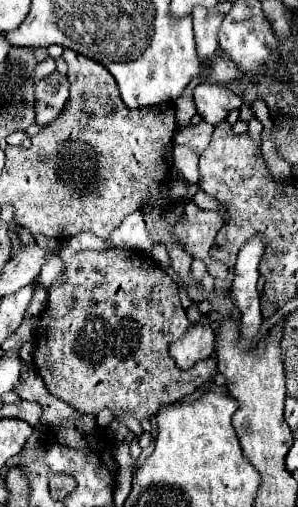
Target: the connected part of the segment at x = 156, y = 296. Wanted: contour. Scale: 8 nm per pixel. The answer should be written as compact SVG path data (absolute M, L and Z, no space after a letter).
M63 248L59 258L67 262L67 278L63 286L55 286L55 290L49 292L35 342L35 366L53 396L73 408L83 408L85 414L97 414L109 408L113 414L131 412L137 420L143 420L153 418L161 406L183 400L215 376L214 358L201 360L188 371L179 370L175 362L171 362L167 354L169 344L179 340L179 334L185 334L191 324L179 302L177 284L165 270L151 262L149 256L121 248L83 252Z

